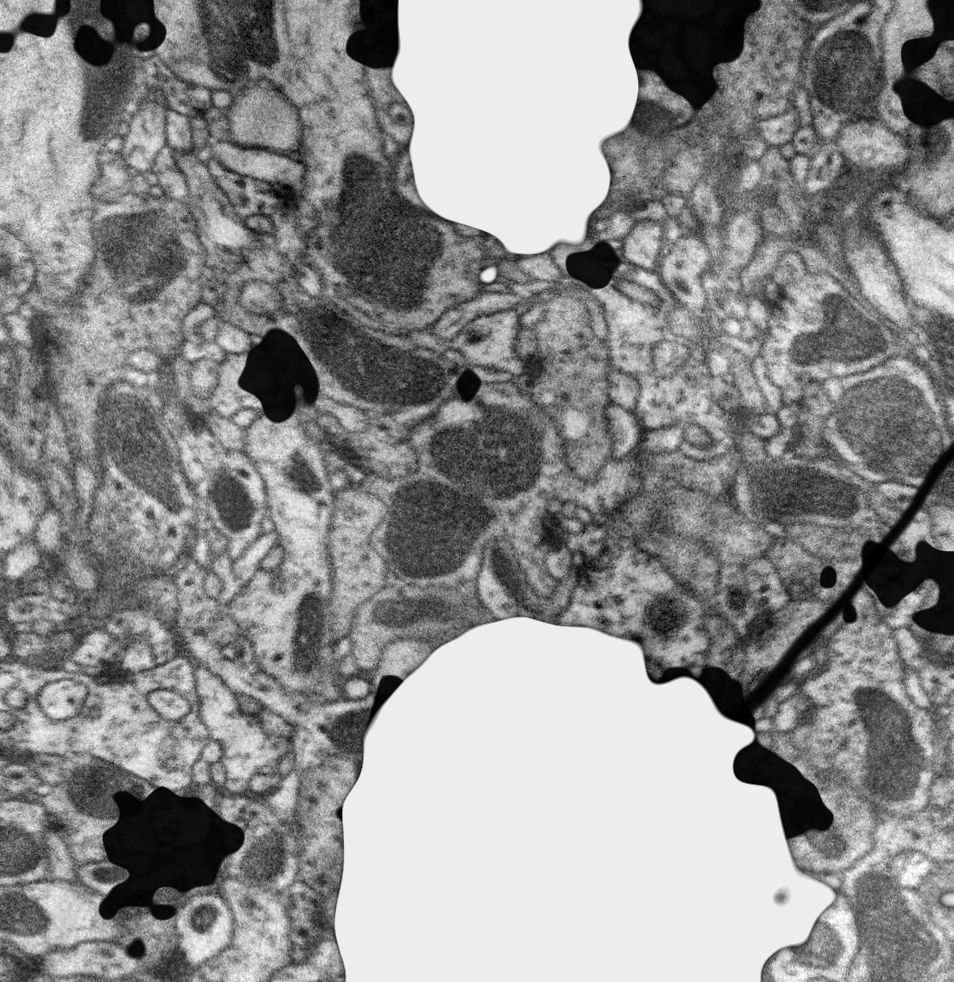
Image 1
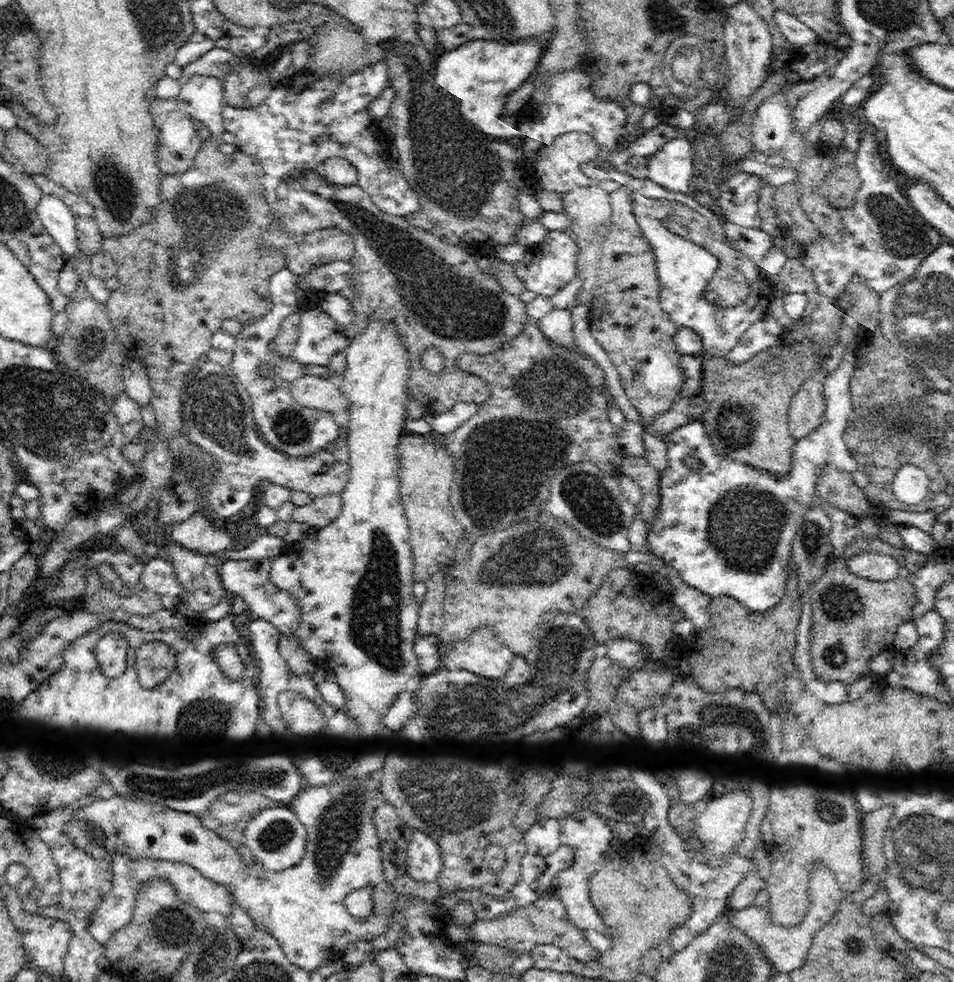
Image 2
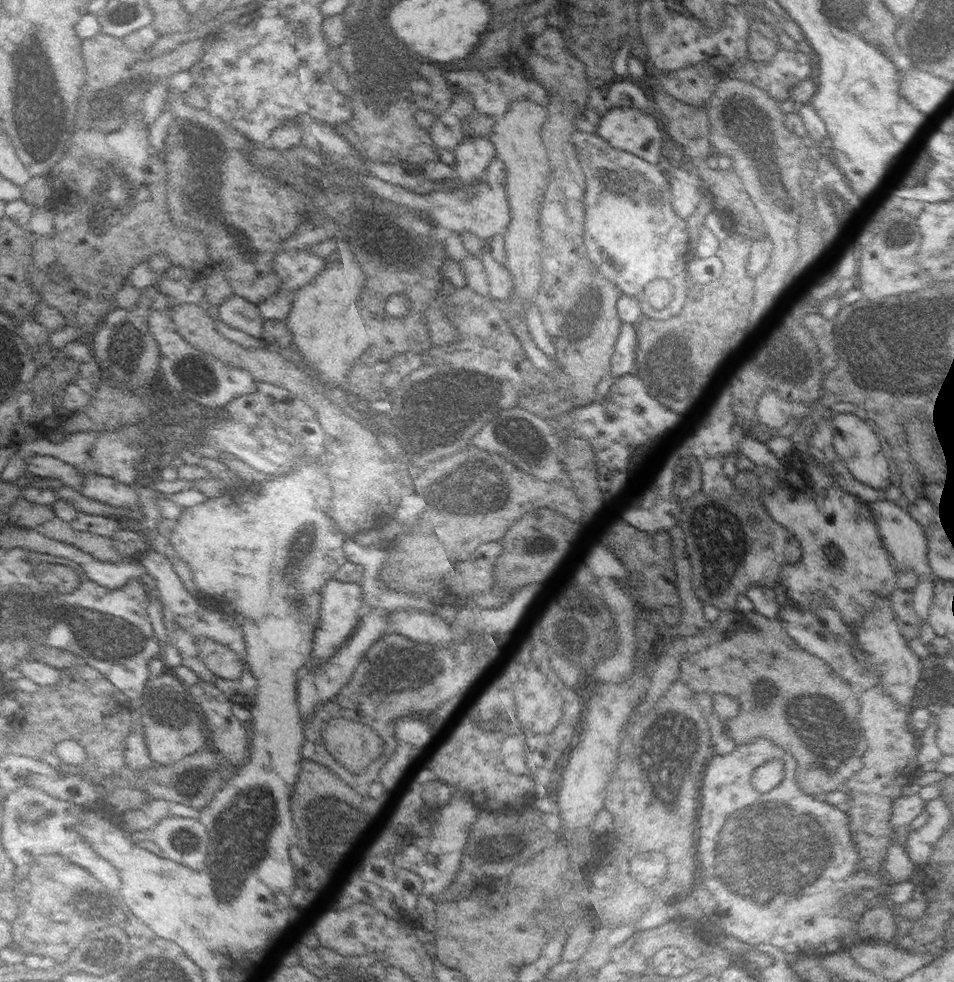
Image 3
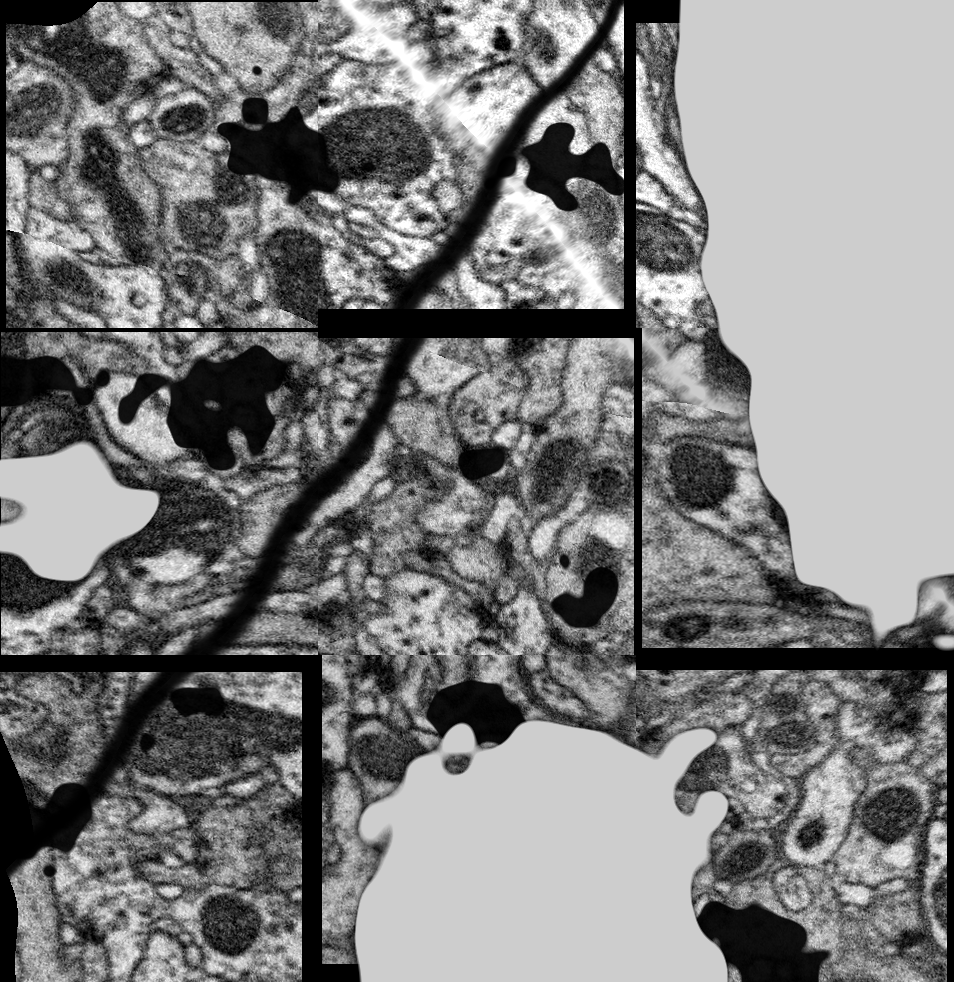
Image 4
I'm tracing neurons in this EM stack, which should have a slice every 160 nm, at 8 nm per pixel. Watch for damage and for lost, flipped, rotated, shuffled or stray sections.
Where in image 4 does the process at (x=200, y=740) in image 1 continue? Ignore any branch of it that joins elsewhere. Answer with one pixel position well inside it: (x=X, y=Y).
(x=171, y=717)

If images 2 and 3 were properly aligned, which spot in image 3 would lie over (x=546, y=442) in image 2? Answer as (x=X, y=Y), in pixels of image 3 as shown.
(x=484, y=397)

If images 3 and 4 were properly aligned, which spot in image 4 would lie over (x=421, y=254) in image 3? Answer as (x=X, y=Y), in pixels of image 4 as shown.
(x=475, y=290)

